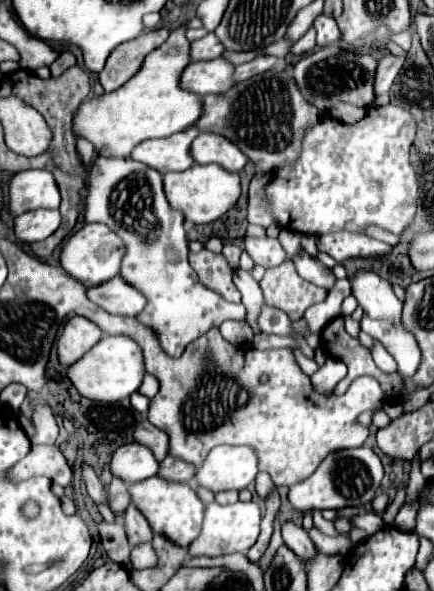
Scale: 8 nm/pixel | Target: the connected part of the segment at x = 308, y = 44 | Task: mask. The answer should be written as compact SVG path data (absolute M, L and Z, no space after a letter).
M312 26L298 43L292 45L292 53L294 53L294 55L306 55L306 53L310 53L315 46L316 30Z

